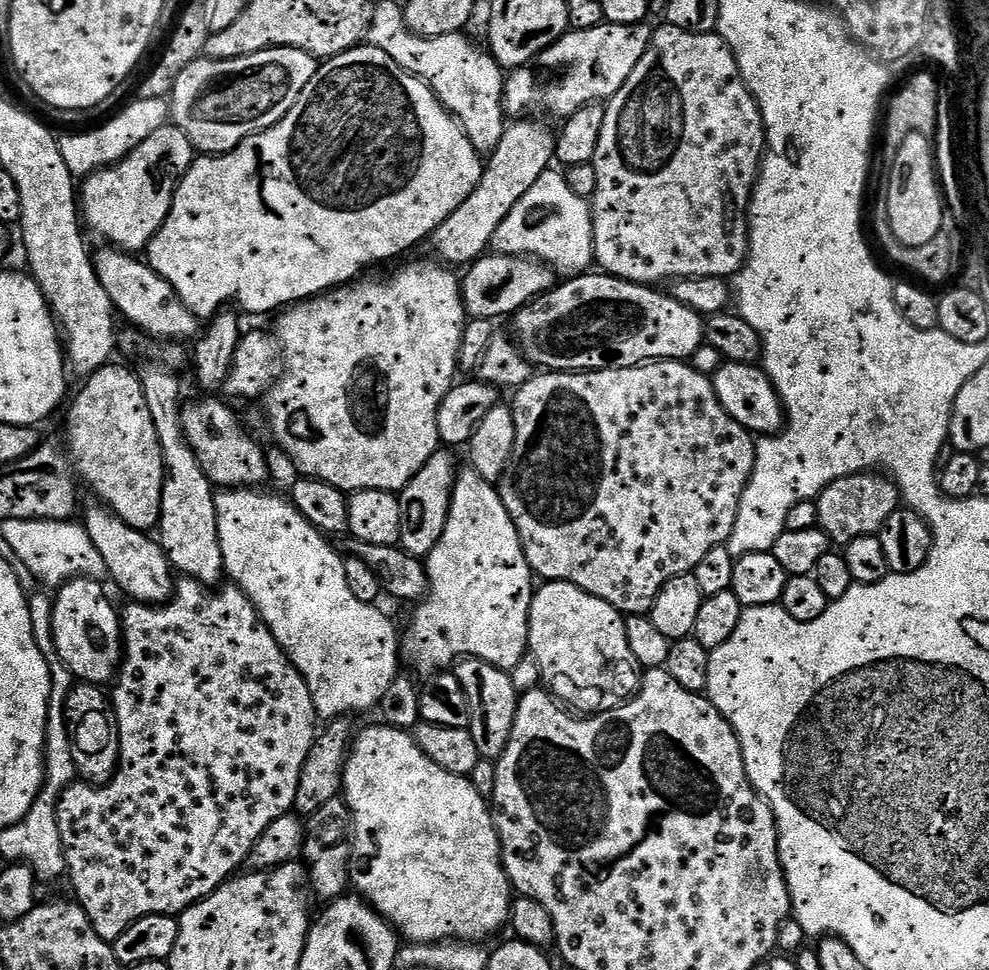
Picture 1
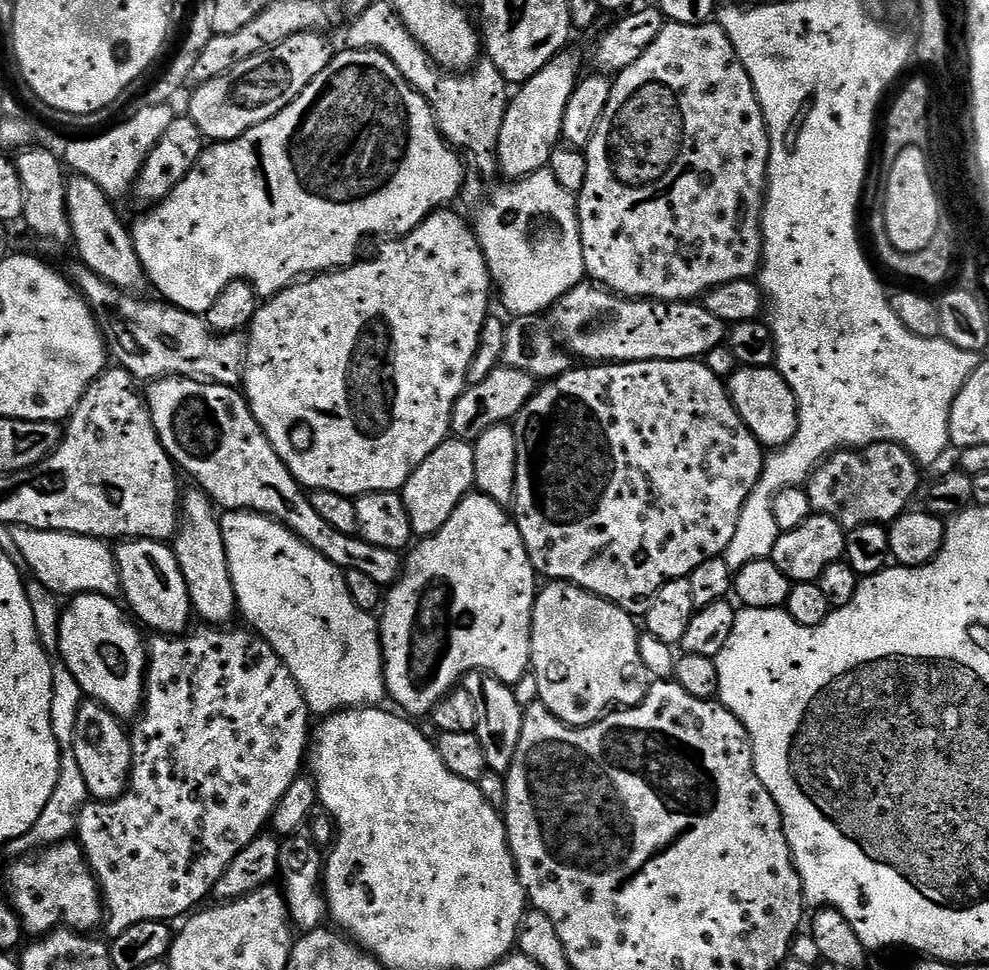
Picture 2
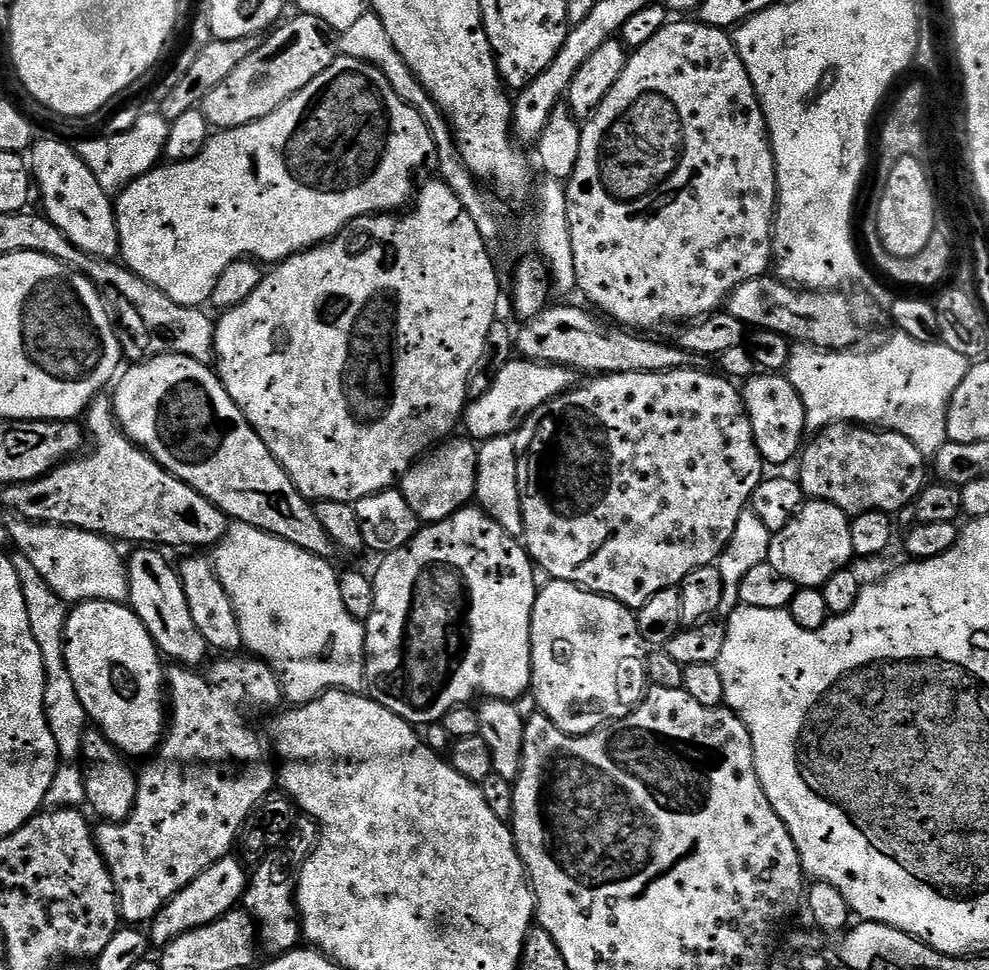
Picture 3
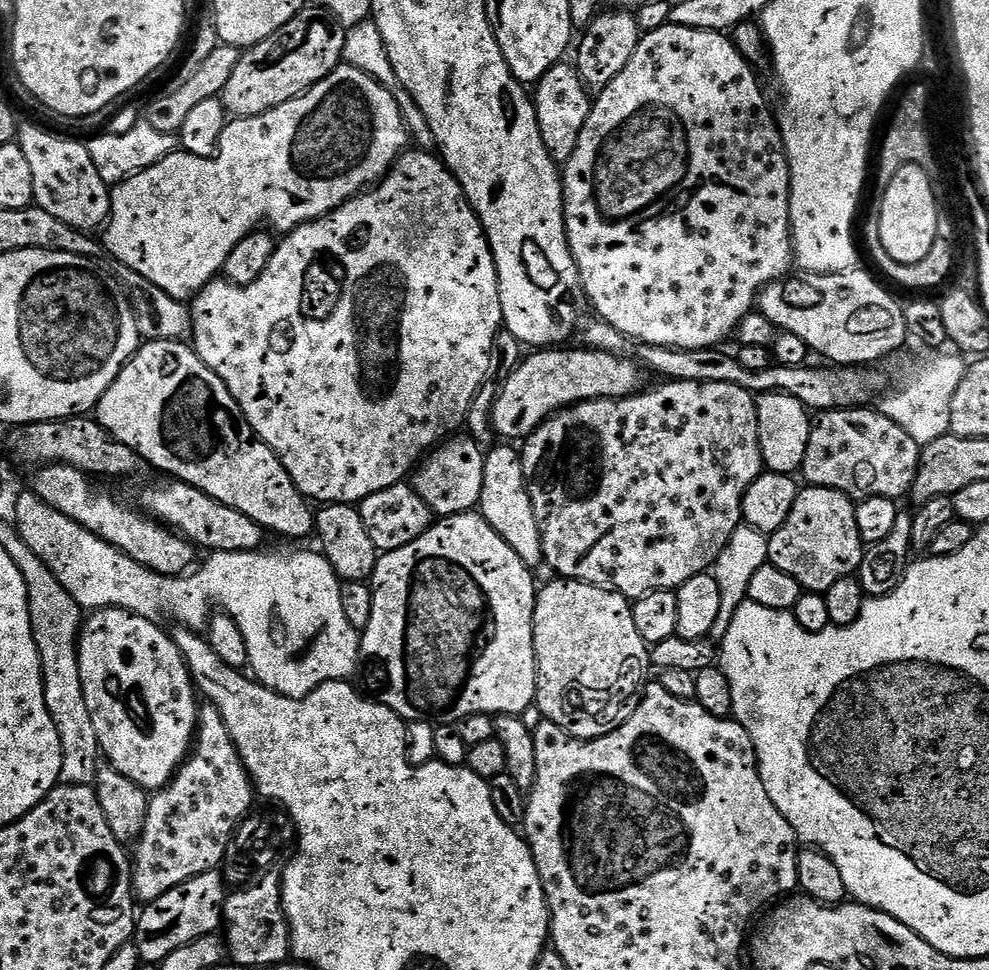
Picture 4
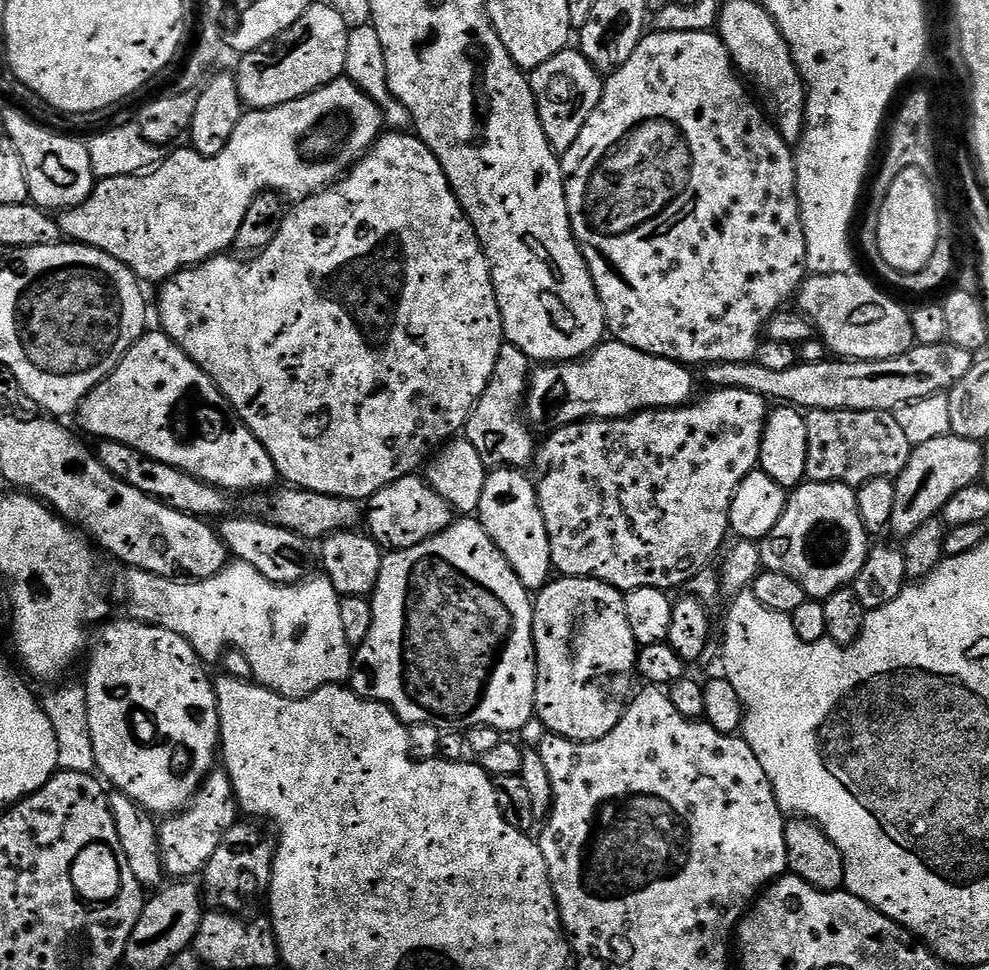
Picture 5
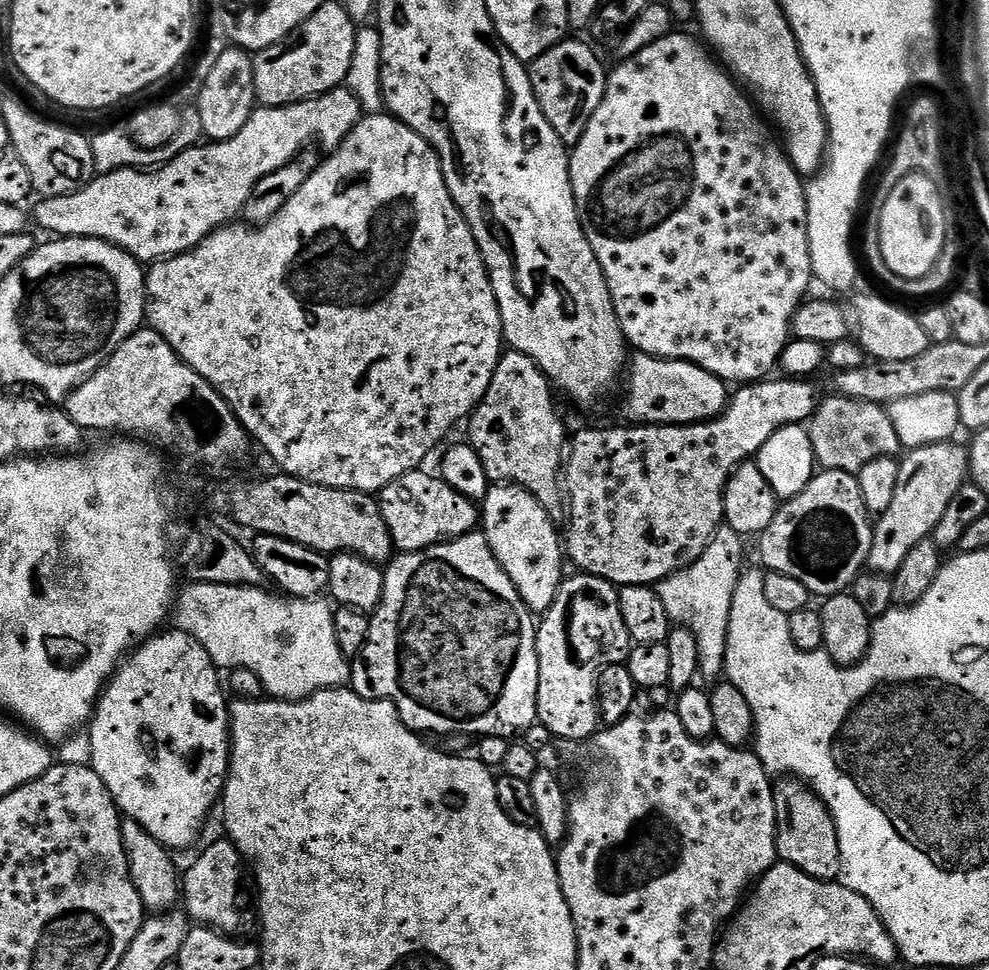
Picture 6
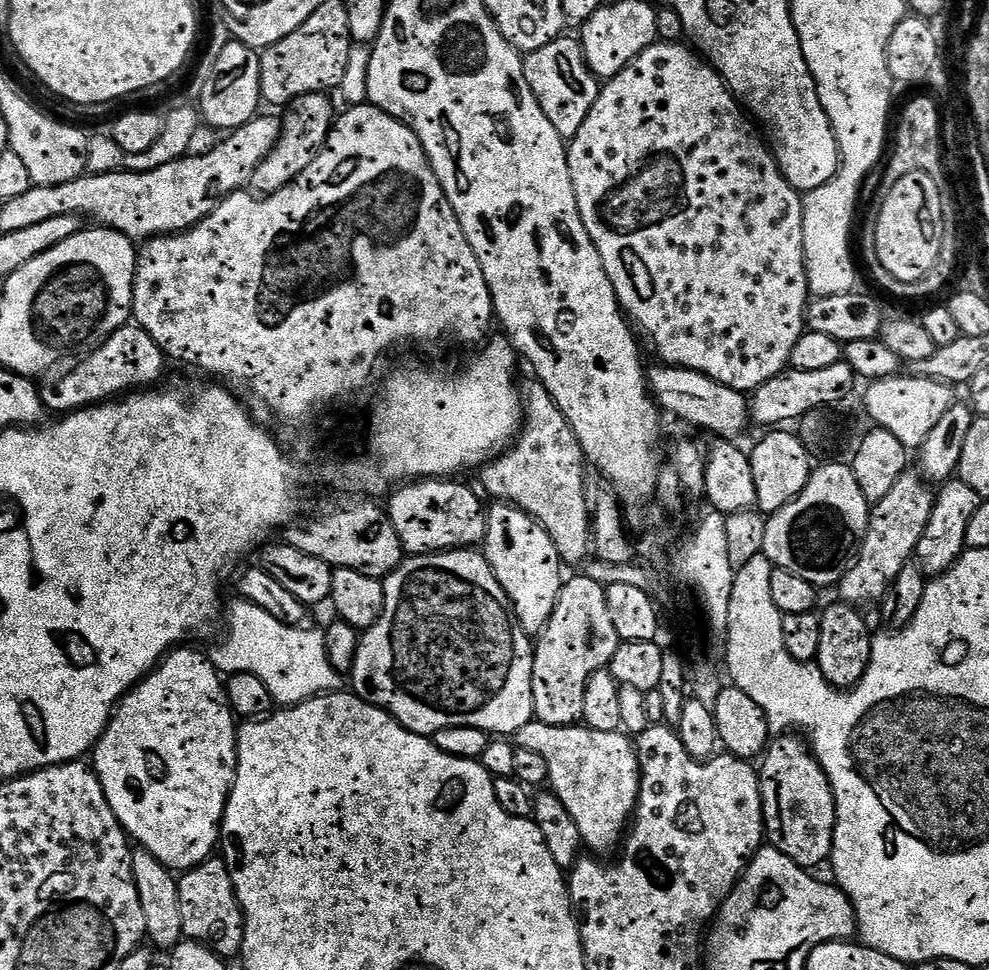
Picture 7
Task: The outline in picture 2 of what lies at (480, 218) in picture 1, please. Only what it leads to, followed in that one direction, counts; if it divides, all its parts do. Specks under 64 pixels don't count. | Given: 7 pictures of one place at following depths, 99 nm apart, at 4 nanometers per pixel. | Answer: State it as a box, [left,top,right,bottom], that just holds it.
[496,48,582,182]

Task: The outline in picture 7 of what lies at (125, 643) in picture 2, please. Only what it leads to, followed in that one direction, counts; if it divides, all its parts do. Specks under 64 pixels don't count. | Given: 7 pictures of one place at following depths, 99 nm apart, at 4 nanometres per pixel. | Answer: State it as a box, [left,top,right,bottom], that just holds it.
[94,647,238,874]

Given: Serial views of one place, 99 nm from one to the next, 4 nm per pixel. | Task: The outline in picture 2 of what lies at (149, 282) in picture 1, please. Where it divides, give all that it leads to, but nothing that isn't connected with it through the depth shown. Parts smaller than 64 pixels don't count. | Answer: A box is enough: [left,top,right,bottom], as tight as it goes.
[65,175,146,294]

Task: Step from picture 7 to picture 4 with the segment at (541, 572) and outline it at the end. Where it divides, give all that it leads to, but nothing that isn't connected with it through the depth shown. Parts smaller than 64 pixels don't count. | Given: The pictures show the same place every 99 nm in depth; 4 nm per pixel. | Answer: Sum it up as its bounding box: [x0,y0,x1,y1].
[478,447,544,569]

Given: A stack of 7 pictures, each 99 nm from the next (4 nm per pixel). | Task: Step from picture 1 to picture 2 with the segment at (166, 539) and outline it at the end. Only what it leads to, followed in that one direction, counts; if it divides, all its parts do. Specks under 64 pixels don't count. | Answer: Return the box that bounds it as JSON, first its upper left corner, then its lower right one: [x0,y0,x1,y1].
[170,486,238,626]

